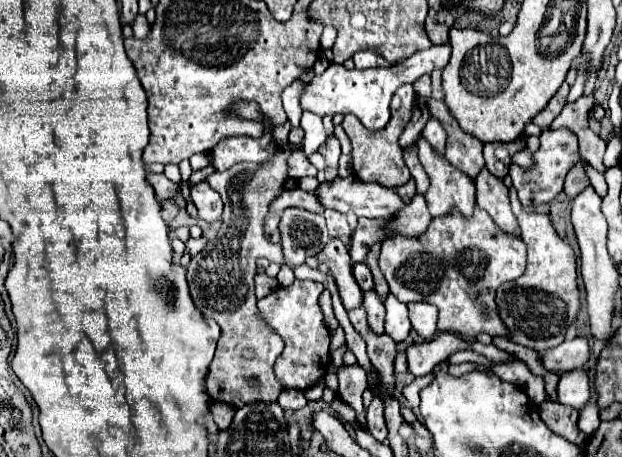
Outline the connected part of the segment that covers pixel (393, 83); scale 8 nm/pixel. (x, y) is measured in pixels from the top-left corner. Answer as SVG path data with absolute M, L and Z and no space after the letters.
M444 43L444 45L434 45L426 51L414 53L408 59L404 59L388 69L372 67L372 69L348 71L344 65L330 63L330 67L322 75L314 77L308 83L308 87L302 95L302 109L312 111L320 117L324 117L324 115L332 117L336 113L340 113L340 115L352 113L360 119L360 123L366 129L378 131L384 125L388 125L388 121L390 121L390 99L392 99L394 91L404 83L414 83L418 77L430 75L434 69L444 69L448 63L448 57L450 57L450 43Z

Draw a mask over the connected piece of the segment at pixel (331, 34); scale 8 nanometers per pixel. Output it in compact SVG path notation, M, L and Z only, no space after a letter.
M325 26L320 39L321 48L324 50L332 49L336 37L337 37L336 29L332 26Z

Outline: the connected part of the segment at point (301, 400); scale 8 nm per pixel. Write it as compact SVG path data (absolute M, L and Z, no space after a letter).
M284 391L280 397L278 397L278 403L282 405L282 409L302 409L308 401L304 397L304 391Z

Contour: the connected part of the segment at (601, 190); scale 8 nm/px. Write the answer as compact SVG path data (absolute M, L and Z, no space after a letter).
M588 165L586 167L588 169L588 177L590 177L590 183L592 183L592 187L596 189L596 193L598 195L606 195L606 181L604 181L604 173L600 173L600 171L596 171L592 165Z

